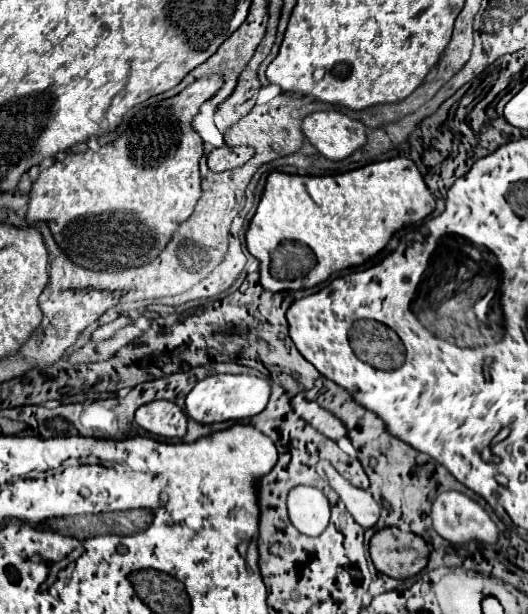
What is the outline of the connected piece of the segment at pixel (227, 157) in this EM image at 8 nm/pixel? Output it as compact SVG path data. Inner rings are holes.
M223 146L209 154L207 164L213 172L225 172L225 170L239 168L241 164L247 164L253 158L253 154L255 150L251 146L235 146L235 148Z

